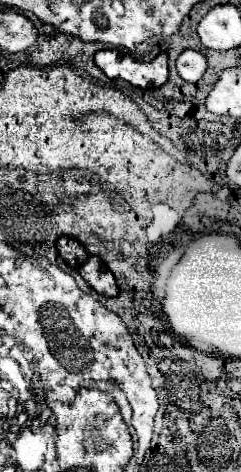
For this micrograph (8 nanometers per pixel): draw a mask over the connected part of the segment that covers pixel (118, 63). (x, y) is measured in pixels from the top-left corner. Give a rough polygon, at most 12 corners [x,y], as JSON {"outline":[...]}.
{"outline":[[99,50],[107,78],[139,88],[167,82],[167,54],[137,62],[119,50]]}

